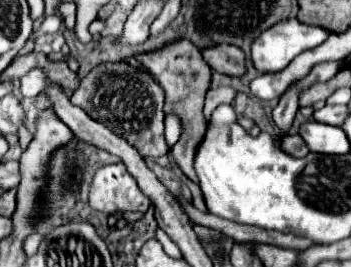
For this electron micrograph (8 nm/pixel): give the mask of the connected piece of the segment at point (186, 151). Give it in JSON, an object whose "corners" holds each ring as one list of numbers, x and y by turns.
{"corners":[[185,38,181,42,171,42,165,44,159,50,153,52,143,52,143,54,135,54,135,60,139,60,141,64,145,64,145,68,155,76,155,80,161,84,161,88,165,90,165,114,175,114,181,120,181,138,179,142,171,148,171,156,173,160,179,164,179,168,185,172,187,178,191,178,193,182,197,180,197,174,193,170,193,158,195,158,195,150,205,134,205,116,203,116,203,100,205,94,211,86,211,68,207,66,207,62,201,58,201,52,191,44,185,42]]}

